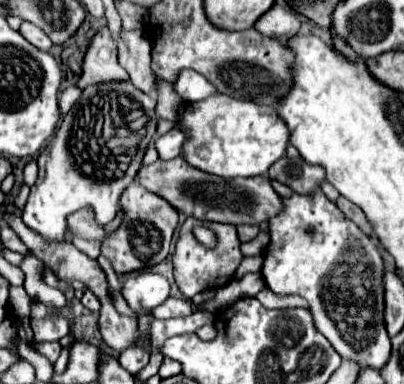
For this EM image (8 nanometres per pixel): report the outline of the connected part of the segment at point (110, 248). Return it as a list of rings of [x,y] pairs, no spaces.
[[[131,184],[123,190],[119,198],[119,206],[123,210],[123,220],[113,234],[105,234],[105,228],[97,224],[91,208],[77,210],[75,214],[71,214],[67,218],[67,226],[73,230],[77,238],[101,242],[101,254],[111,262],[115,274],[145,270],[163,262],[169,254],[171,238],[177,228],[177,216],[179,216],[177,210],[169,202],[163,202],[157,194],[143,190],[143,186],[139,184]]]

